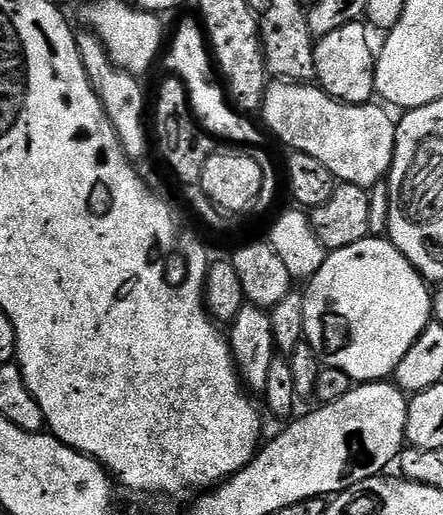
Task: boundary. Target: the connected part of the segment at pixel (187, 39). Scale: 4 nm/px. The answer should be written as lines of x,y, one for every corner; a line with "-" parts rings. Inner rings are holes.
184,19
177,25
176,36
173,37
172,44
170,44
171,39
167,44
166,54
162,59
162,67
164,63
165,69
168,70
167,74
183,83
188,91
188,103
192,107
192,113
196,116
197,123
209,135
217,140
229,139
232,142
229,144
232,145
258,142
260,135
256,132
255,125
248,120
251,118
245,117
241,112
235,110
229,96
226,94
225,88
221,86
218,79
218,84
216,84
216,79
212,76
214,63
210,58
210,47
206,42
206,35
202,30
201,24
197,20
196,23
192,19

